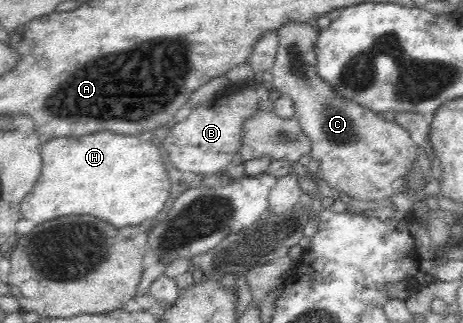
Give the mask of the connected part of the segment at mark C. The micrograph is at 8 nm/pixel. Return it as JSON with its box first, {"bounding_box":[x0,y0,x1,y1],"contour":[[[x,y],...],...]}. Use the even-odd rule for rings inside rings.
{"bounding_box":[271,22,416,201],"contour":[[[286,22],[277,30],[279,36],[279,47],[276,60],[274,61],[271,73],[274,76],[272,87],[281,94],[287,94],[293,100],[294,112],[299,116],[301,129],[311,140],[311,158],[320,160],[318,174],[326,181],[328,186],[344,196],[364,201],[388,200],[392,194],[404,192],[404,174],[414,164],[416,158],[416,145],[410,139],[410,133],[396,125],[394,121],[387,122],[382,113],[373,113],[358,103],[346,101],[336,95],[333,87],[329,86],[319,78],[316,73],[316,55],[314,44],[318,38],[318,29],[313,23]]]}

